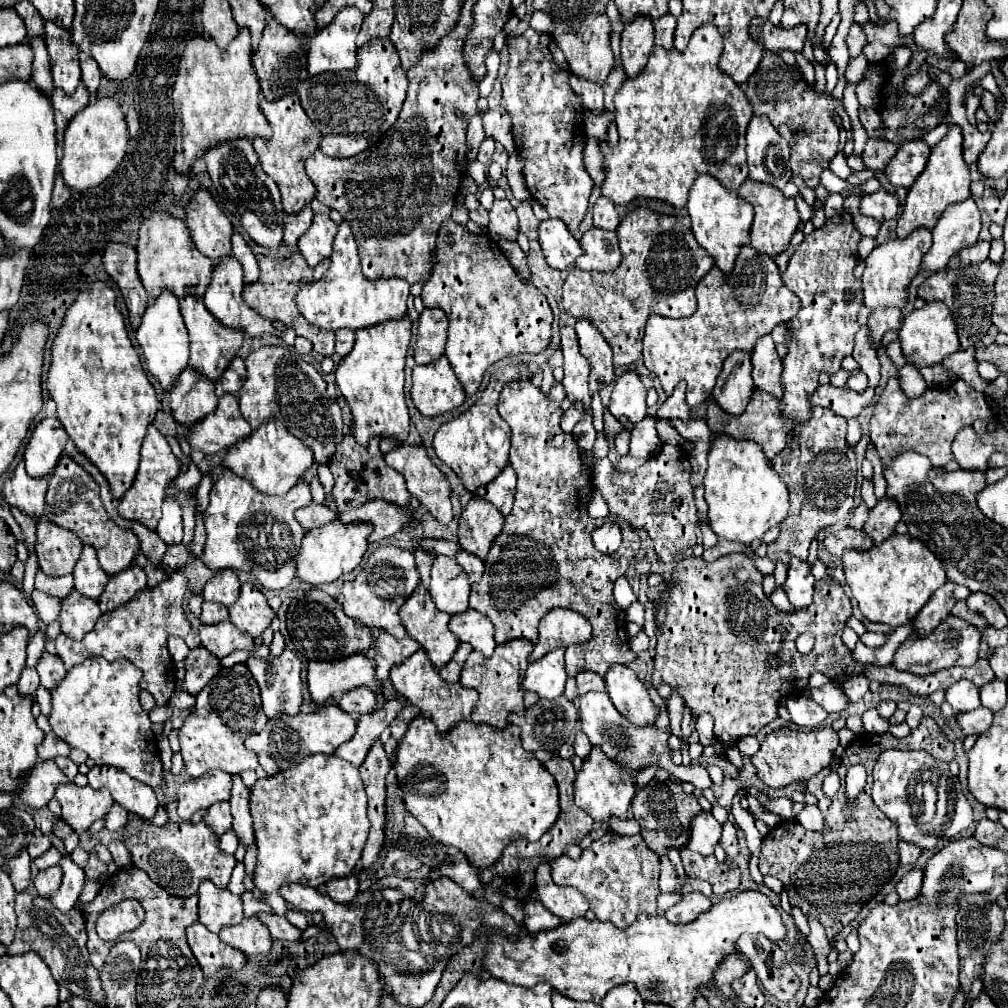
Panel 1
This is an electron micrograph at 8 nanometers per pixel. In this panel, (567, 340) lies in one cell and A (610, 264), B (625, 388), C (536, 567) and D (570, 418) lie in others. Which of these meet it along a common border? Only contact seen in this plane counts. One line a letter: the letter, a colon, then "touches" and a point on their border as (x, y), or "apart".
A: apart
B: apart
C: touches (564, 389)
D: touches (581, 402)

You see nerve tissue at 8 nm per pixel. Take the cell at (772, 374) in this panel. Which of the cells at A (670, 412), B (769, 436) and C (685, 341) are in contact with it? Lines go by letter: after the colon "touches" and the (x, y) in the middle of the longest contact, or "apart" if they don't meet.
A: apart
B: touches (768, 392)
C: touches (759, 339)

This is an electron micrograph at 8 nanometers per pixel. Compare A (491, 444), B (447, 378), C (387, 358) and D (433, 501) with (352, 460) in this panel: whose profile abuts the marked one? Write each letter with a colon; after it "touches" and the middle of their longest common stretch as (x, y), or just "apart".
A: apart
B: apart
C: touches (356, 439)
D: touches (401, 475)

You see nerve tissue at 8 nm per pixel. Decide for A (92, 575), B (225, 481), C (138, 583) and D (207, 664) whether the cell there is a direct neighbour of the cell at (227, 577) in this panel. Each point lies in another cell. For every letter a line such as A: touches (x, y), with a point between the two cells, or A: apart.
A: apart
B: touches (229, 569)
C: apart
D: apart

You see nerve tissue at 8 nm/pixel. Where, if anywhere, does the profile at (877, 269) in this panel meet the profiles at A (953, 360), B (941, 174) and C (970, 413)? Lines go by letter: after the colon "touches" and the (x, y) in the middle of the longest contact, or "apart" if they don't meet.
A: apart
B: touches (913, 230)
C: apart

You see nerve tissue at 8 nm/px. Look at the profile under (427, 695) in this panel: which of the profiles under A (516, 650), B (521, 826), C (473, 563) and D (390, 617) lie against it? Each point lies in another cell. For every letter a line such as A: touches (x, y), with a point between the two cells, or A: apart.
A: touches (477, 696)
B: touches (436, 725)
C: apart
D: apart

